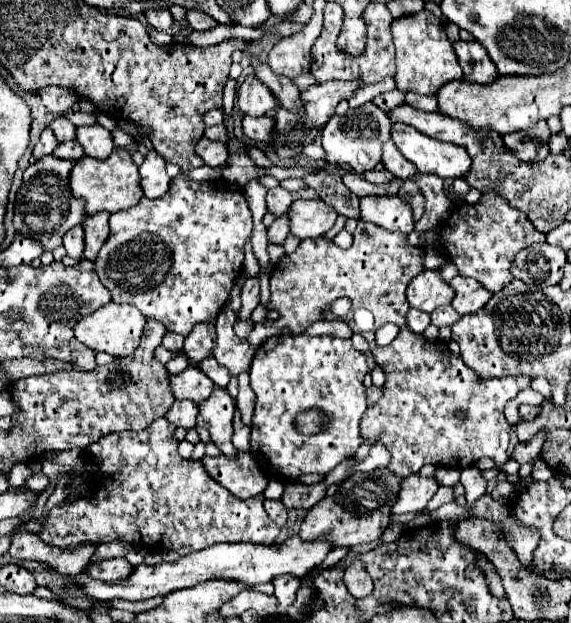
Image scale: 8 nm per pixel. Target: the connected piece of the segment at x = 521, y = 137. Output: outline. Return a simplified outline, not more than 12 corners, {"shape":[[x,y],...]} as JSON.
{"shape":[[547,122],[503,136],[519,160],[545,160],[551,130]]}

